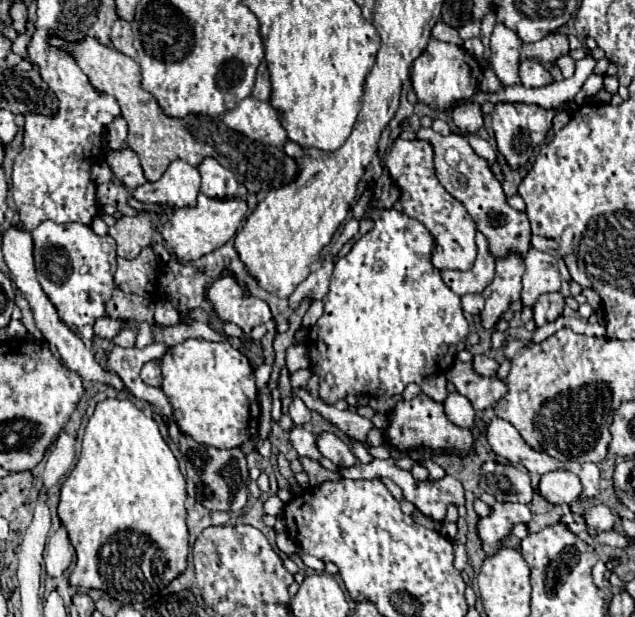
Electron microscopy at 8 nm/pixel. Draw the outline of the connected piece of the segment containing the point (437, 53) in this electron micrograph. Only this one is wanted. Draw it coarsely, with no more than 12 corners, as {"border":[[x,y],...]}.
{"border":[[430,38],[410,78],[422,104],[452,112],[482,68],[462,46]]}

